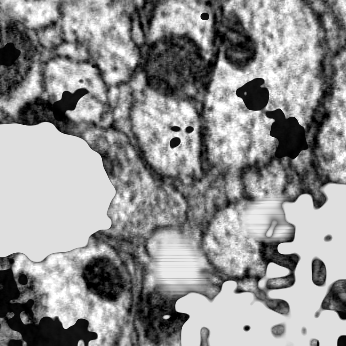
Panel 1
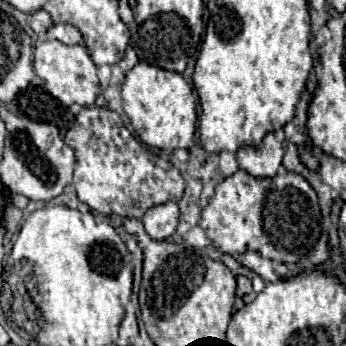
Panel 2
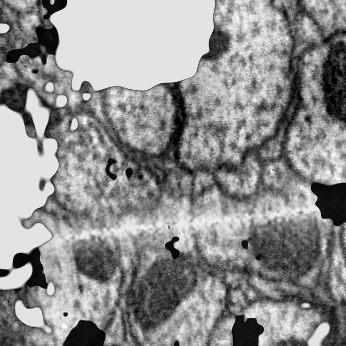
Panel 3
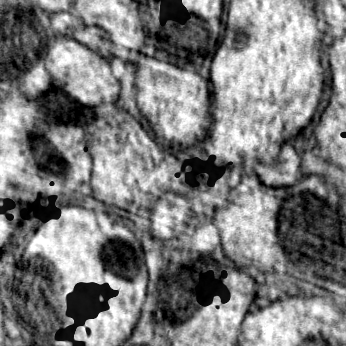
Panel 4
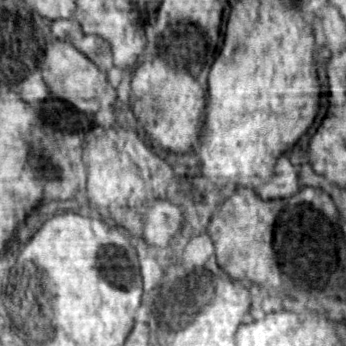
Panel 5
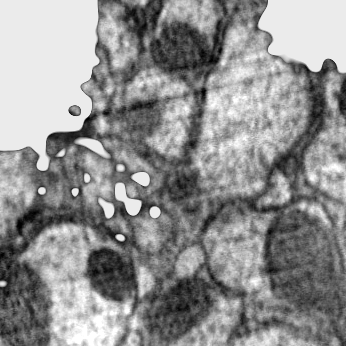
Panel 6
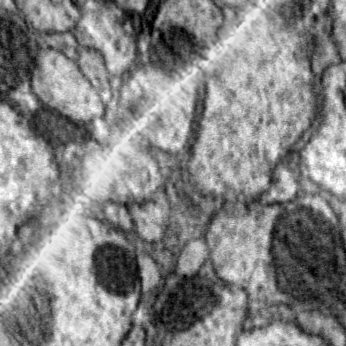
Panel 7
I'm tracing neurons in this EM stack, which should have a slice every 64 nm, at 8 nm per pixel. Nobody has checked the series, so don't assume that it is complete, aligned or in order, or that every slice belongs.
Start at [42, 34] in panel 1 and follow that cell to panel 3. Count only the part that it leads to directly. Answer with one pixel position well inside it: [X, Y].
[30, 24]

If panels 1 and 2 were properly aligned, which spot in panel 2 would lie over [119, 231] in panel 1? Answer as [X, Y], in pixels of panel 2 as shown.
[117, 211]

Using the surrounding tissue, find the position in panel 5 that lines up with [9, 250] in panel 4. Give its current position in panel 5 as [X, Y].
[3, 257]

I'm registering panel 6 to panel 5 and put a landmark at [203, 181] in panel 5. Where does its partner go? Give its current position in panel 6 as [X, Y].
[197, 190]

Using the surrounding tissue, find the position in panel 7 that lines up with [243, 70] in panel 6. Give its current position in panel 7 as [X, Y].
[246, 65]

